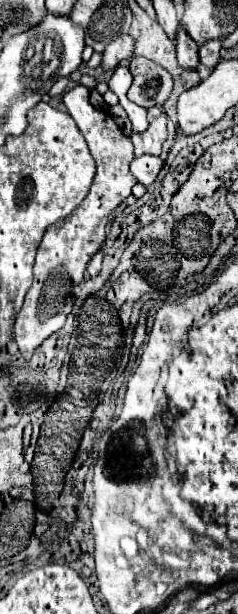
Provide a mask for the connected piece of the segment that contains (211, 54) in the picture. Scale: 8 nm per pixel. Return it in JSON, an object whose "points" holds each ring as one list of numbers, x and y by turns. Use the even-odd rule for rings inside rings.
{"points":[[210,40,210,42,202,44,200,46,200,62,208,68,214,68,220,62,220,50,222,50,220,40]]}

